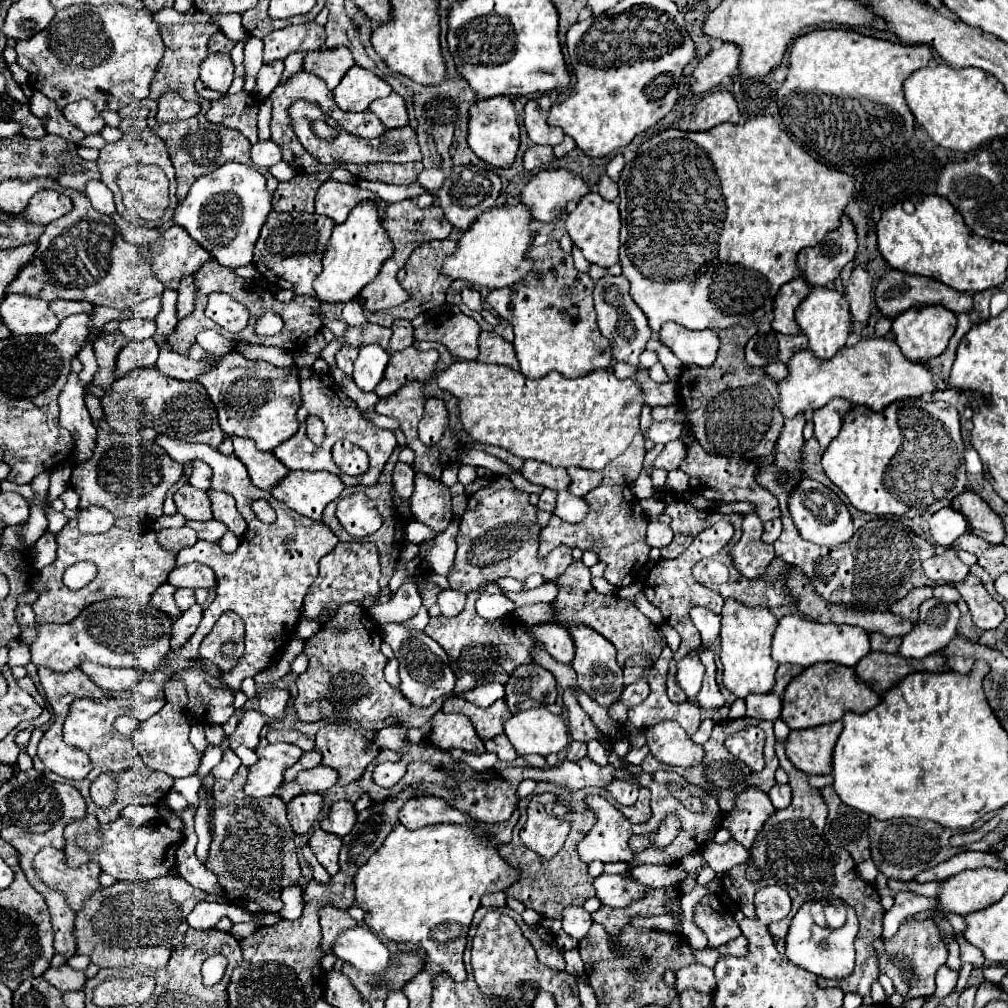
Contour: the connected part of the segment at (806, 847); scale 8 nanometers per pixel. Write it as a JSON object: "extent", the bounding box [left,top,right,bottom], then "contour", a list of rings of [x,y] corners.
{"extent":[722,744,884,996],"contour":[[[776,744],[776,754],[780,760],[780,766],[786,770],[786,774],[790,776],[790,788],[792,788],[792,804],[784,810],[776,810],[766,822],[764,828],[760,830],[760,834],[756,836],[756,842],[752,846],[752,862],[756,866],[760,866],[766,874],[762,882],[751,883],[746,879],[746,866],[748,864],[740,864],[734,866],[730,872],[726,872],[722,876],[722,886],[728,892],[728,896],[738,904],[738,908],[744,912],[746,918],[754,918],[754,894],[766,886],[766,884],[778,884],[784,886],[790,896],[792,896],[792,909],[786,918],[779,922],[772,923],[768,926],[770,934],[776,939],[784,940],[788,934],[791,919],[798,911],[798,908],[808,902],[808,900],[818,900],[822,896],[838,896],[842,902],[846,902],[848,906],[852,906],[858,914],[860,920],[860,932],[854,940],[854,948],[856,948],[856,968],[854,974],[850,978],[846,978],[844,982],[840,982],[838,988],[842,988],[844,992],[856,992],[860,996],[870,994],[870,986],[878,980],[880,970],[876,964],[876,952],[872,952],[872,942],[878,940],[882,936],[882,916],[884,916],[884,908],[880,904],[880,896],[876,892],[876,888],[868,882],[864,882],[856,872],[854,872],[854,860],[852,856],[844,850],[844,848],[834,848],[824,840],[824,826],[826,826],[826,818],[828,818],[828,806],[820,794],[818,788],[812,788],[808,784],[808,776],[798,770],[784,754],[784,744]]]}

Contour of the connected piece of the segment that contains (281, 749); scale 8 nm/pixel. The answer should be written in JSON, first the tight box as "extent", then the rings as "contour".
{"extent":[246,744,304,798],"contour":[[[268,744],[266,748],[256,748],[258,762],[248,768],[246,794],[252,798],[272,796],[282,784],[284,770],[300,760],[304,754],[298,746],[292,744]]]}

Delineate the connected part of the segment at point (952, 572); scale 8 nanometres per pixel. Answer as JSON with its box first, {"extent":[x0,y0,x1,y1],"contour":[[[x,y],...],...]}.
{"extent":[922,546,968,584],"contour":[[[952,546],[944,554],[928,558],[922,564],[928,578],[938,580],[938,582],[946,582],[946,584],[960,582],[968,574],[968,566],[956,556],[956,550],[958,550],[958,546]]]}

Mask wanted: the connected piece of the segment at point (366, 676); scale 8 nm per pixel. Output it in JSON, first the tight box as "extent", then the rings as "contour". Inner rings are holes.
{"extent":[294,604,459,732],"contour":[[[344,604],[338,614],[322,626],[312,638],[306,640],[304,654],[310,658],[308,670],[298,676],[298,696],[294,700],[294,710],[300,720],[306,722],[338,722],[346,724],[346,720],[362,724],[370,732],[378,732],[386,726],[398,726],[408,722],[410,727],[424,726],[432,714],[440,710],[449,698],[459,697],[453,693],[445,695],[430,704],[428,708],[412,704],[402,696],[400,690],[394,690],[384,678],[384,666],[388,658],[380,652],[380,630],[376,622],[370,620],[362,606]],[[336,628],[346,628],[344,634],[336,634]]]}

